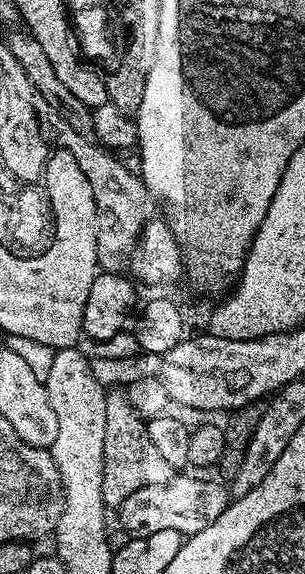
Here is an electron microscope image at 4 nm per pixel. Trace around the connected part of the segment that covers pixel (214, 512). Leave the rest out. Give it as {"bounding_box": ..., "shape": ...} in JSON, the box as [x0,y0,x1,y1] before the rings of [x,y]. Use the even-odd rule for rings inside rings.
{"bounding_box":[116,476,228,538],"shape":[[[175,476],[168,484],[156,484],[155,486],[145,486],[140,488],[124,504],[117,507],[116,514],[122,521],[122,526],[127,530],[129,537],[144,538],[152,536],[154,532],[167,531],[171,529],[183,536],[189,536],[196,532],[204,532],[220,512],[224,512],[228,505],[228,490],[225,485],[221,486],[218,482],[209,482],[206,478],[182,478],[186,476]]]}

